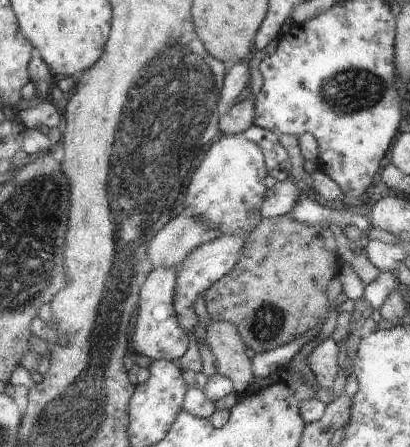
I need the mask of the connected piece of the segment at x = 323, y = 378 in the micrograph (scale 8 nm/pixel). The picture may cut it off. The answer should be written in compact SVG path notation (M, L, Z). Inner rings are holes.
M328 338L304 355L304 359L317 377L320 389L334 387L334 380L338 373L339 348L340 346L332 338Z

